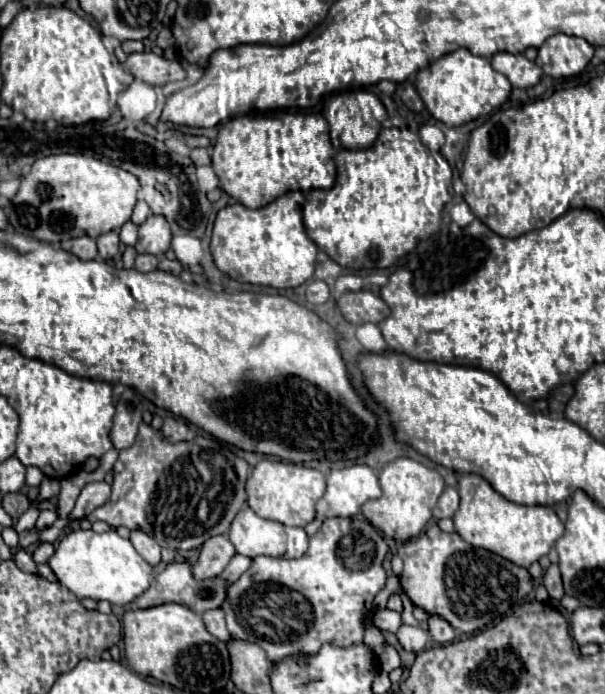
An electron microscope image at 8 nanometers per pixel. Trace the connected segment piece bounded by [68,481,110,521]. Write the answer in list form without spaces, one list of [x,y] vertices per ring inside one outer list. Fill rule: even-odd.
[[[106,481],[84,485],[84,489],[80,491],[80,495],[76,499],[74,509],[68,515],[68,521],[80,521],[80,519],[88,517],[94,509],[104,505],[108,499],[110,499],[110,485]]]

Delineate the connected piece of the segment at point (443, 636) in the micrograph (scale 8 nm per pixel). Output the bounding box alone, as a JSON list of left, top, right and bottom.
[428,615,456,645]

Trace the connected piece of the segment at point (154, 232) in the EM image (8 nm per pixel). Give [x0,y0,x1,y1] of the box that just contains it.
[138,215,170,255]

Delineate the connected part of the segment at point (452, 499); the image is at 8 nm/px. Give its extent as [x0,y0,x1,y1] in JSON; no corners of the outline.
[432,487,458,519]

